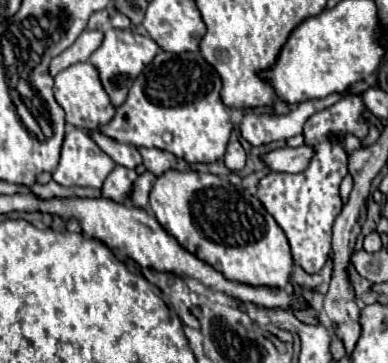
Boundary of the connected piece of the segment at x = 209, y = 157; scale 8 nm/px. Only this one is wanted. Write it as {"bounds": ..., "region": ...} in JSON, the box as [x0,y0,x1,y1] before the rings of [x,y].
{"bounds":[100,51,232,163],"region":[[[160,51],[154,61],[138,75],[128,91],[126,101],[116,109],[112,121],[106,127],[100,127],[100,133],[134,147],[158,147],[162,151],[170,151],[188,163],[214,163],[224,155],[232,135],[230,109],[222,103],[220,89],[222,83],[216,69],[208,65],[198,51],[186,51],[182,55]]]}

